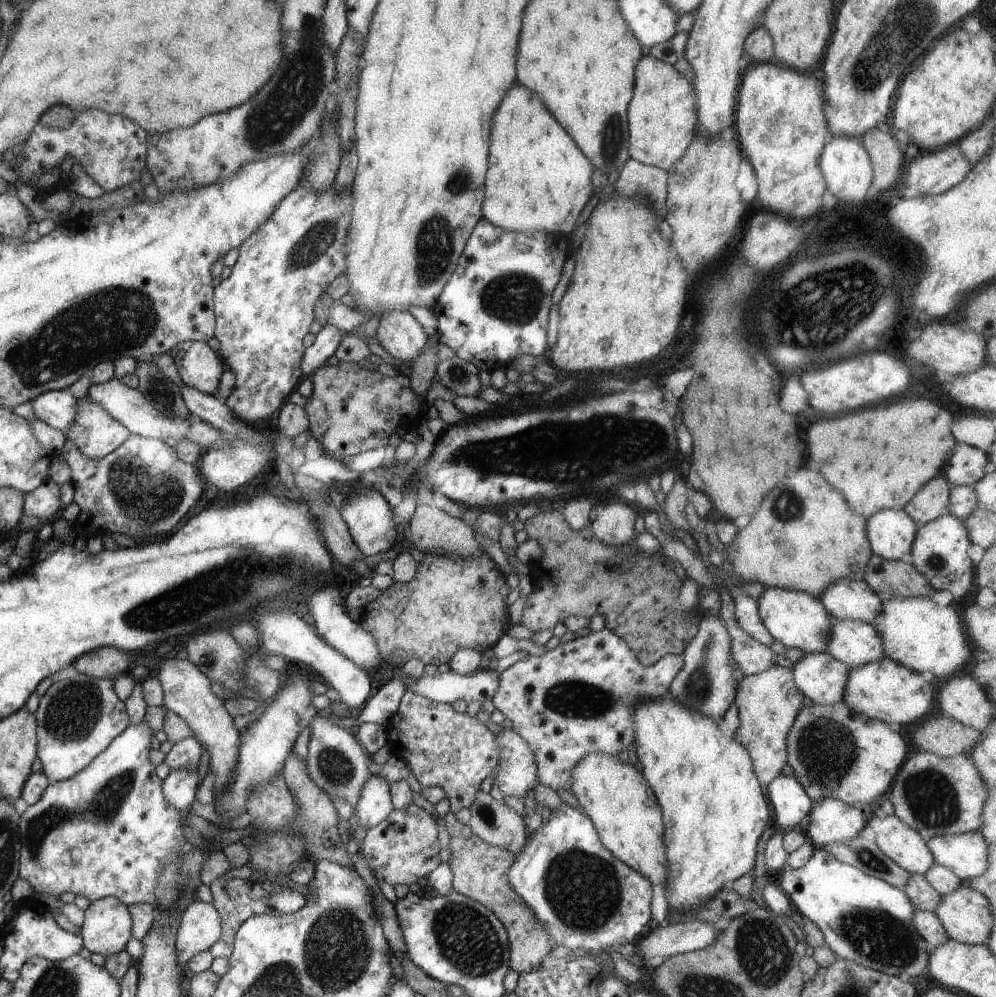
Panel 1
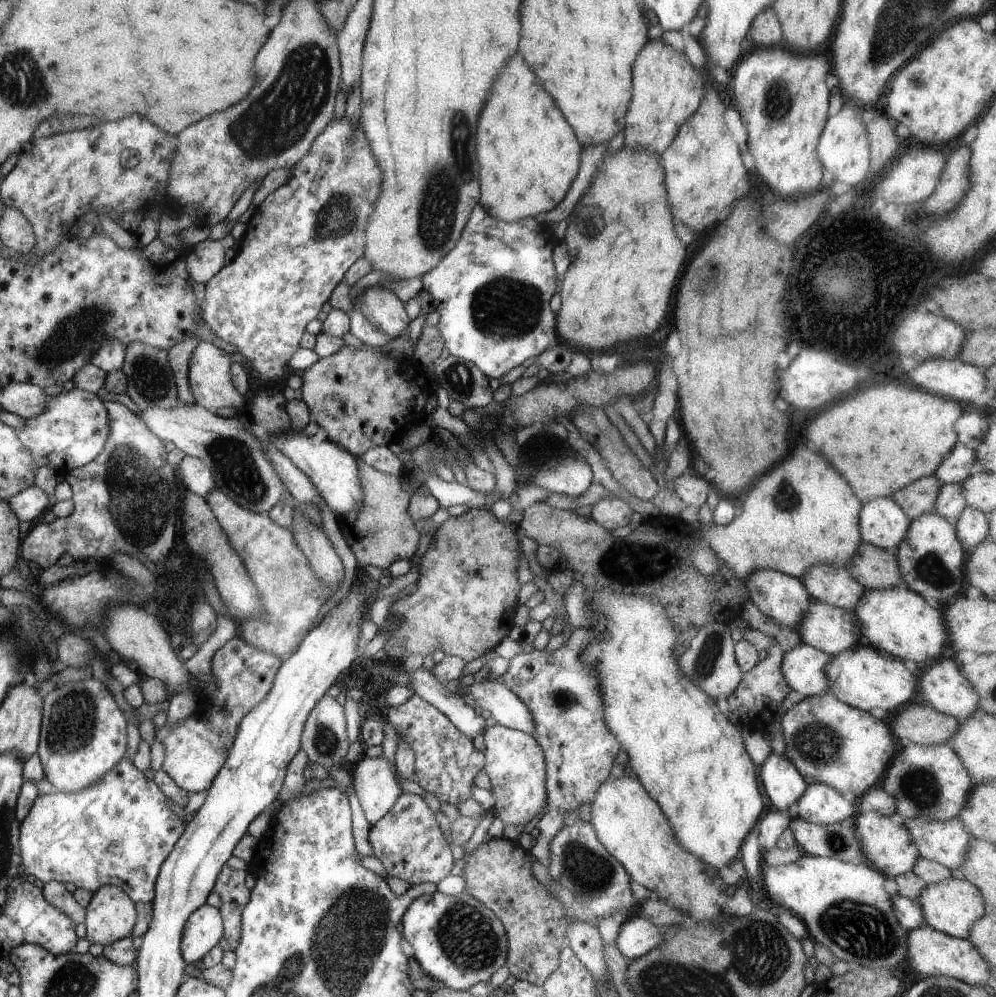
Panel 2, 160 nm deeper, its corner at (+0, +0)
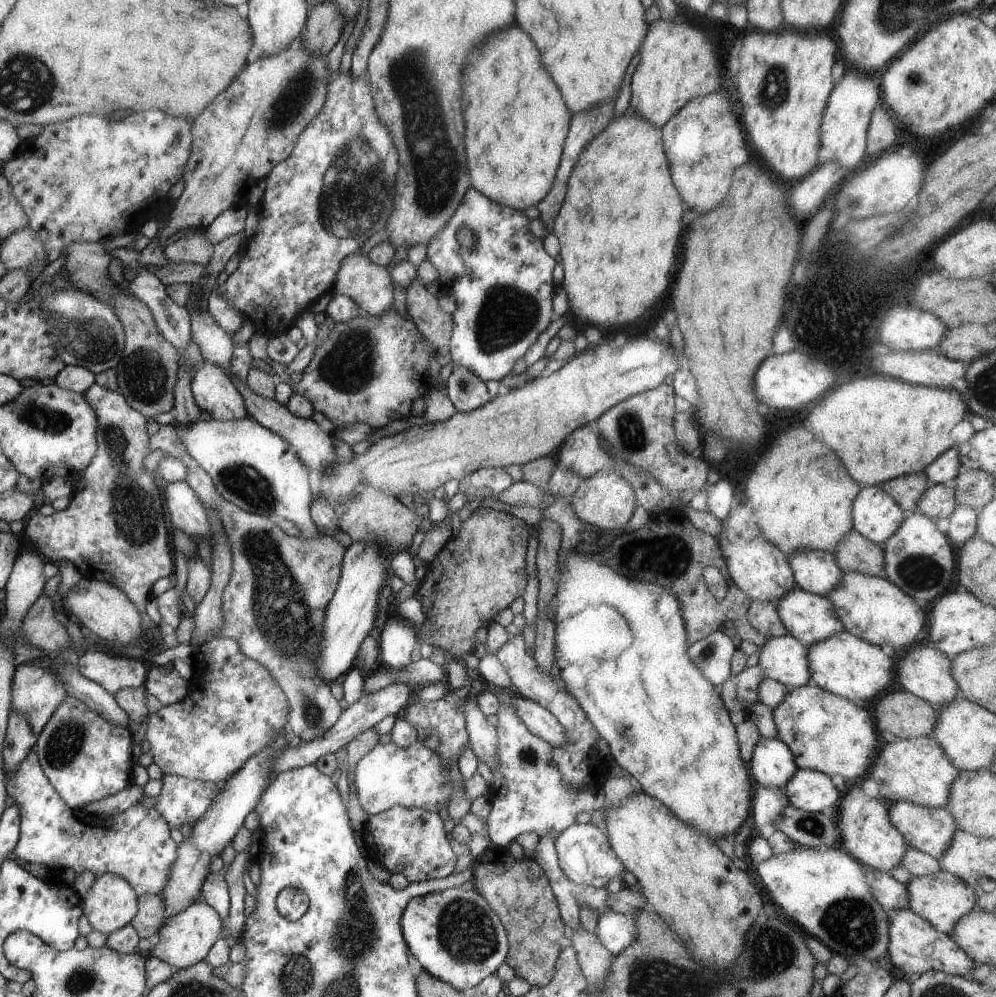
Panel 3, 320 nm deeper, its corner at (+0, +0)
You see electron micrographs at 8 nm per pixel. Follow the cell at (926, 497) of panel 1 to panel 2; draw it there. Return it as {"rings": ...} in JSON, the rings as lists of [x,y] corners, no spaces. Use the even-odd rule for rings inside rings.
{"rings":[[[930,476],[904,486],[892,498],[912,522],[922,514],[932,514],[932,510],[937,508],[940,488],[942,484],[939,479]]]}

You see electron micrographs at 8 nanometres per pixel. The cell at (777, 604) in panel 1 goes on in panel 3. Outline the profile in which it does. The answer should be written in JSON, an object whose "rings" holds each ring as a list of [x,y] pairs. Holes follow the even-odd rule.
{"rings":[[[744,503],[736,506],[734,512],[728,514],[728,518],[721,520],[720,524],[722,524],[722,538],[716,540],[726,560],[730,578],[734,580],[742,593],[752,601],[777,603],[784,594],[797,589],[796,580],[786,556],[760,536],[748,506]]]}

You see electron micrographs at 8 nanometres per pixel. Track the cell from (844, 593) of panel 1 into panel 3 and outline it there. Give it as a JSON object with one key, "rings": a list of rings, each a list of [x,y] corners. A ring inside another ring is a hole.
{"rings":[[[798,550],[787,558],[796,585],[801,590],[826,596],[841,585],[843,570],[833,554],[820,550]]]}

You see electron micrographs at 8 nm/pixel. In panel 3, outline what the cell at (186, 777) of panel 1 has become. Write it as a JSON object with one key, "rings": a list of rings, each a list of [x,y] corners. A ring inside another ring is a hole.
{"rings":[[[222,636],[194,648],[192,660],[197,669],[194,686],[182,702],[164,706],[148,716],[145,740],[150,743],[151,757],[163,775],[174,774],[202,782],[224,783],[245,766],[252,754],[268,746],[288,724],[289,704],[284,692],[272,678],[270,670],[242,651],[236,639]]]}

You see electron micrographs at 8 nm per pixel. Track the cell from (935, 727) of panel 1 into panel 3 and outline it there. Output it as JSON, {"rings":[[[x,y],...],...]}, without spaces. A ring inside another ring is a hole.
{"rings":[[[899,687],[882,694],[874,704],[878,732],[892,732],[901,739],[931,736],[938,709],[924,699]]]}

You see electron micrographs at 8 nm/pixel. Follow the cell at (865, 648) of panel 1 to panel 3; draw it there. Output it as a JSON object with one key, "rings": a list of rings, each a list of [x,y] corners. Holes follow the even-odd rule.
{"rings":[[[797,587],[784,594],[778,604],[778,616],[788,635],[804,646],[814,646],[836,636],[845,628],[836,616],[834,604],[825,596],[812,594]]]}

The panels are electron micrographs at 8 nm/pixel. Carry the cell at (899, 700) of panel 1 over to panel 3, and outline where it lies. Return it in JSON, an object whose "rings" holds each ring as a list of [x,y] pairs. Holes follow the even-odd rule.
{"rings":[[[846,629],[824,642],[816,642],[816,645],[810,646],[808,660],[812,672],[811,683],[859,704],[865,705],[896,687],[896,669],[891,652],[850,634]]]}

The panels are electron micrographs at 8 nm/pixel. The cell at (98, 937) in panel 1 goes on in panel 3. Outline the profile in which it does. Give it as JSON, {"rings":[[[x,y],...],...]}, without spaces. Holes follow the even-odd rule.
{"rings":[[[116,874],[96,877],[82,898],[82,911],[91,930],[112,934],[131,924],[138,911],[137,892]]]}

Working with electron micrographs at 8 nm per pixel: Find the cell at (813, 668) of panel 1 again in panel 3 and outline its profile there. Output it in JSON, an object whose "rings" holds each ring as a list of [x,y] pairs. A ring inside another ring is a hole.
{"rings":[[[791,635],[770,638],[758,654],[758,665],[768,678],[796,690],[810,683],[810,646],[804,646]]]}

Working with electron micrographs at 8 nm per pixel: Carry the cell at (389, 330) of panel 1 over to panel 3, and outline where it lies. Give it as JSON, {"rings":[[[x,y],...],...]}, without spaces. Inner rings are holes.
{"rings":[[[358,251],[341,262],[332,294],[353,298],[362,314],[379,315],[389,311],[394,304],[394,286],[387,267],[376,264],[368,254]]]}

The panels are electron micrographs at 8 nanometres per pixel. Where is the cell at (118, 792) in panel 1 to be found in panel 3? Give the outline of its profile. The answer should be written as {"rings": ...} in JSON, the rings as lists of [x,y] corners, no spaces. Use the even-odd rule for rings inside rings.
{"rings":[[[31,751],[25,762],[22,762],[20,772],[10,776],[5,784],[7,796],[16,801],[16,806],[20,808],[19,840],[13,851],[15,857],[29,863],[43,864],[50,874],[60,875],[67,869],[72,869],[76,874],[90,871],[96,877],[116,874],[133,887],[137,897],[160,895],[162,890],[165,890],[170,879],[170,868],[177,861],[178,854],[176,854],[176,844],[170,838],[172,828],[166,824],[165,816],[156,808],[150,810],[138,802],[120,814],[103,817],[96,822],[95,816],[89,815],[84,810],[74,811],[68,803],[65,803],[61,794],[46,777],[44,768],[40,764],[40,756],[34,751]]]}

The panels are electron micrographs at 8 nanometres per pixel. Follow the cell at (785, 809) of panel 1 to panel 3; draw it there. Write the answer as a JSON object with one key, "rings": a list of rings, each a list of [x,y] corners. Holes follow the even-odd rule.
{"rings":[[[760,738],[748,765],[757,786],[785,788],[797,774],[792,752],[778,738]]]}

